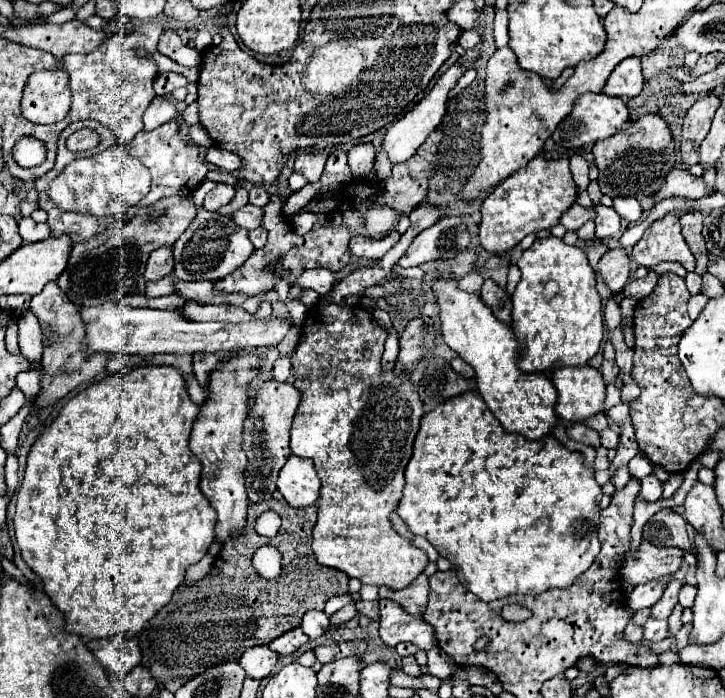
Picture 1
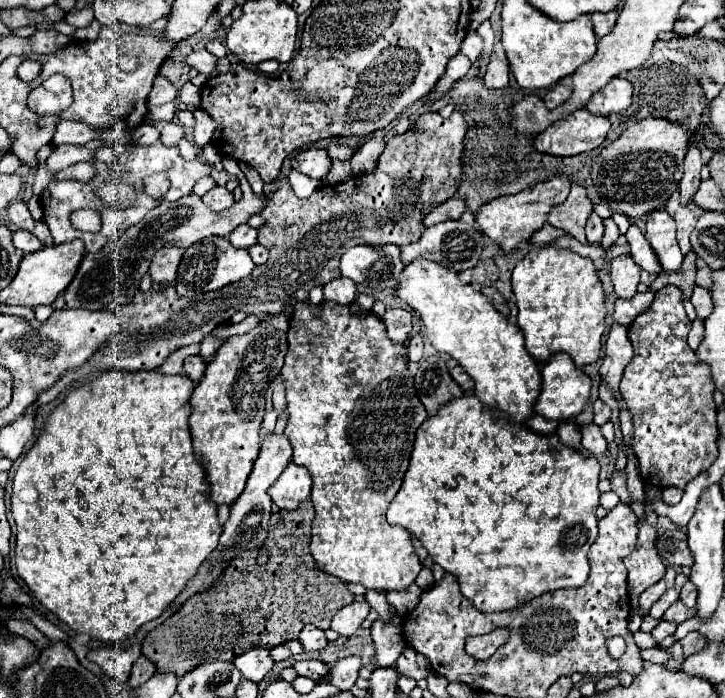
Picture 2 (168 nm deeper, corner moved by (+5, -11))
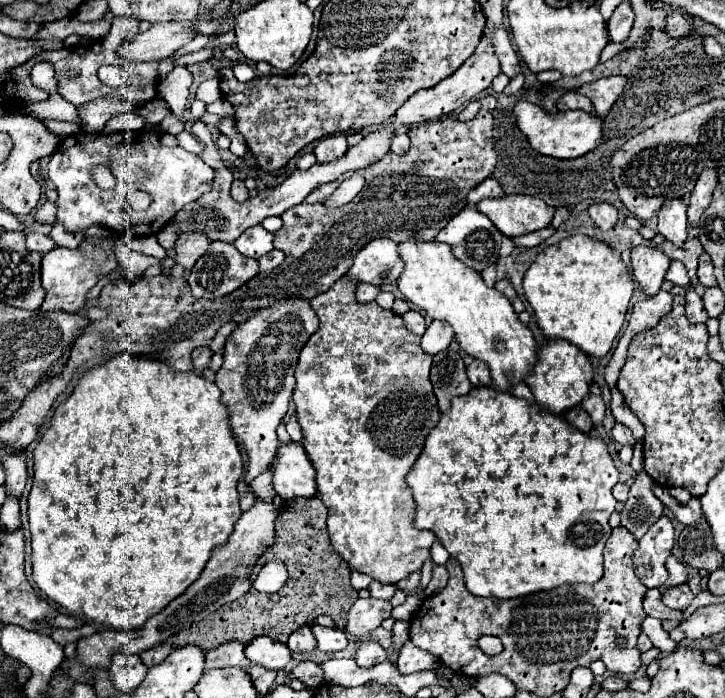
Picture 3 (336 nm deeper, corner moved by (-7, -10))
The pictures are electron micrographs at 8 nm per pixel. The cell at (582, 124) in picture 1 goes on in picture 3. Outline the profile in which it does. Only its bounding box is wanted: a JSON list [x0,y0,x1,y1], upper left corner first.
[514,102,602,160]

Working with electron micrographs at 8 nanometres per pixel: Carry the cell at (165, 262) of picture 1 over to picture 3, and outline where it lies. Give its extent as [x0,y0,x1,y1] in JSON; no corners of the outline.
[176,232,210,272]

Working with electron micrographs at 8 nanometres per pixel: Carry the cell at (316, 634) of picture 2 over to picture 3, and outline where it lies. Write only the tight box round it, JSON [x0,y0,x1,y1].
[312,626,348,652]

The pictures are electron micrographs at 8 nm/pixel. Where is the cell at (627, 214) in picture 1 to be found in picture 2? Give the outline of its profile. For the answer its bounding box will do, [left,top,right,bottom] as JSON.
[624,223,660,275]

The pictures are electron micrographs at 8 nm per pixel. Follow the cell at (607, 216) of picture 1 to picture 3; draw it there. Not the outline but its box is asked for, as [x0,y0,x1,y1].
[588,202,618,230]

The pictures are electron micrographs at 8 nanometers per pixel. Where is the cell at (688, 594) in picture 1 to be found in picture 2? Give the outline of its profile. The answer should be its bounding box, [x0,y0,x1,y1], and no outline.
[680,583,696,607]

